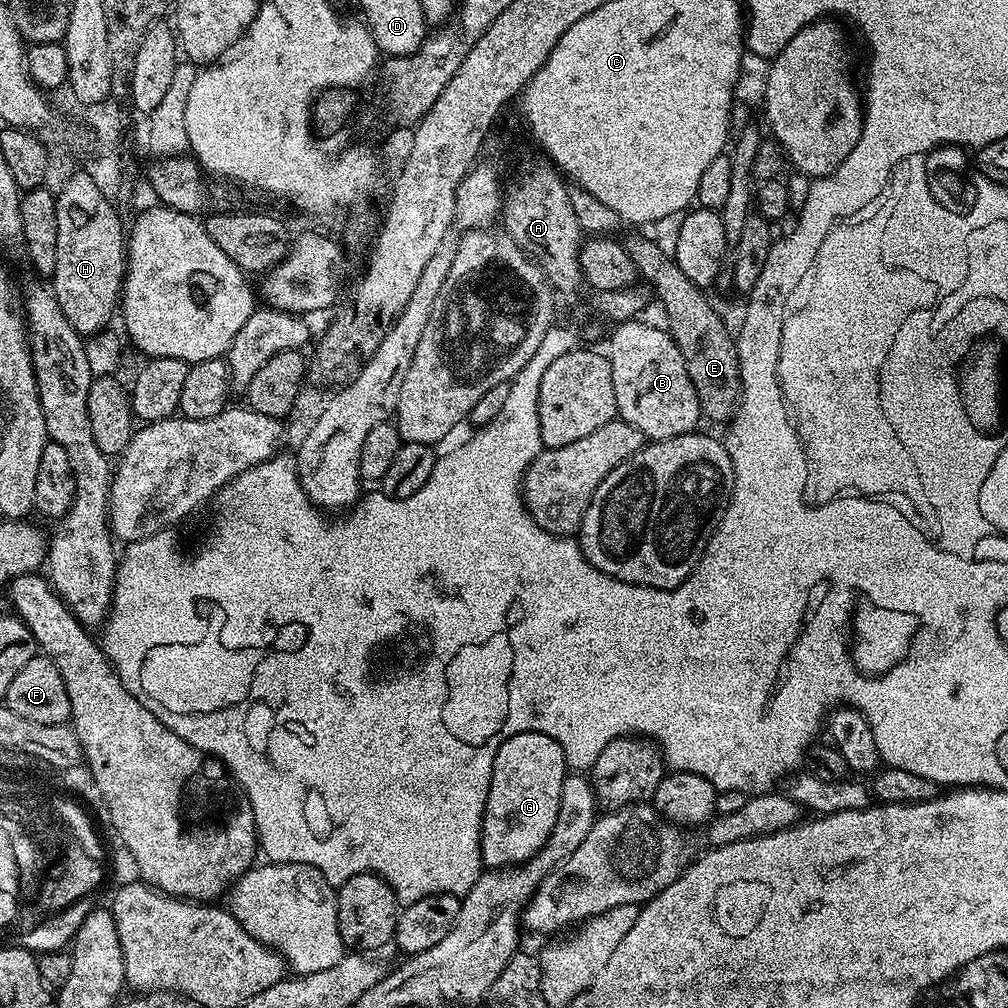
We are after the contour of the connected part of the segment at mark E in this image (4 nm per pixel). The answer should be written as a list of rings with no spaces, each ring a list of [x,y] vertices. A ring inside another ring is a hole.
[[[632,236],[629,240],[625,239],[623,245],[626,254],[630,254],[630,262],[634,262],[639,279],[651,289],[658,304],[664,307],[664,316],[668,319],[666,331],[686,361],[690,382],[698,394],[701,417],[721,425],[731,421],[740,403],[740,359],[733,333],[728,333],[723,318],[704,297],[707,295],[696,288],[694,282],[682,274],[682,270],[678,270],[675,259],[669,253],[667,256],[650,237]]]

